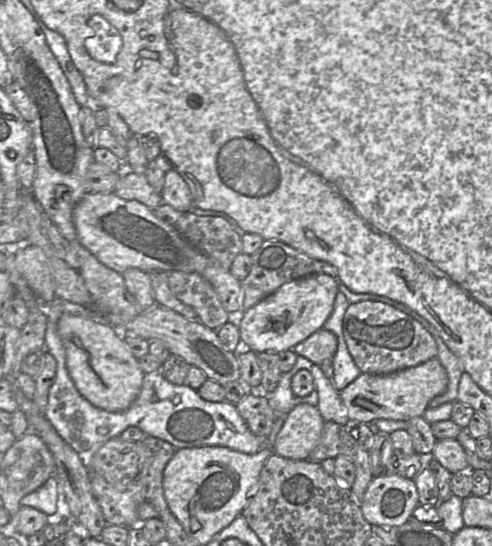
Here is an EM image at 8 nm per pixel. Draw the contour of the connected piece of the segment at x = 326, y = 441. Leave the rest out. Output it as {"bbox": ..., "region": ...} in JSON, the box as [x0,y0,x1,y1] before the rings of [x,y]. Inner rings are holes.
{"bbox":[306,422,374,503],"region":[[[324,422],[320,440],[306,460],[321,463],[338,455],[348,457],[355,466],[355,480],[350,491],[357,502],[361,503],[368,485],[374,478],[369,452],[347,433],[344,425]]]}

